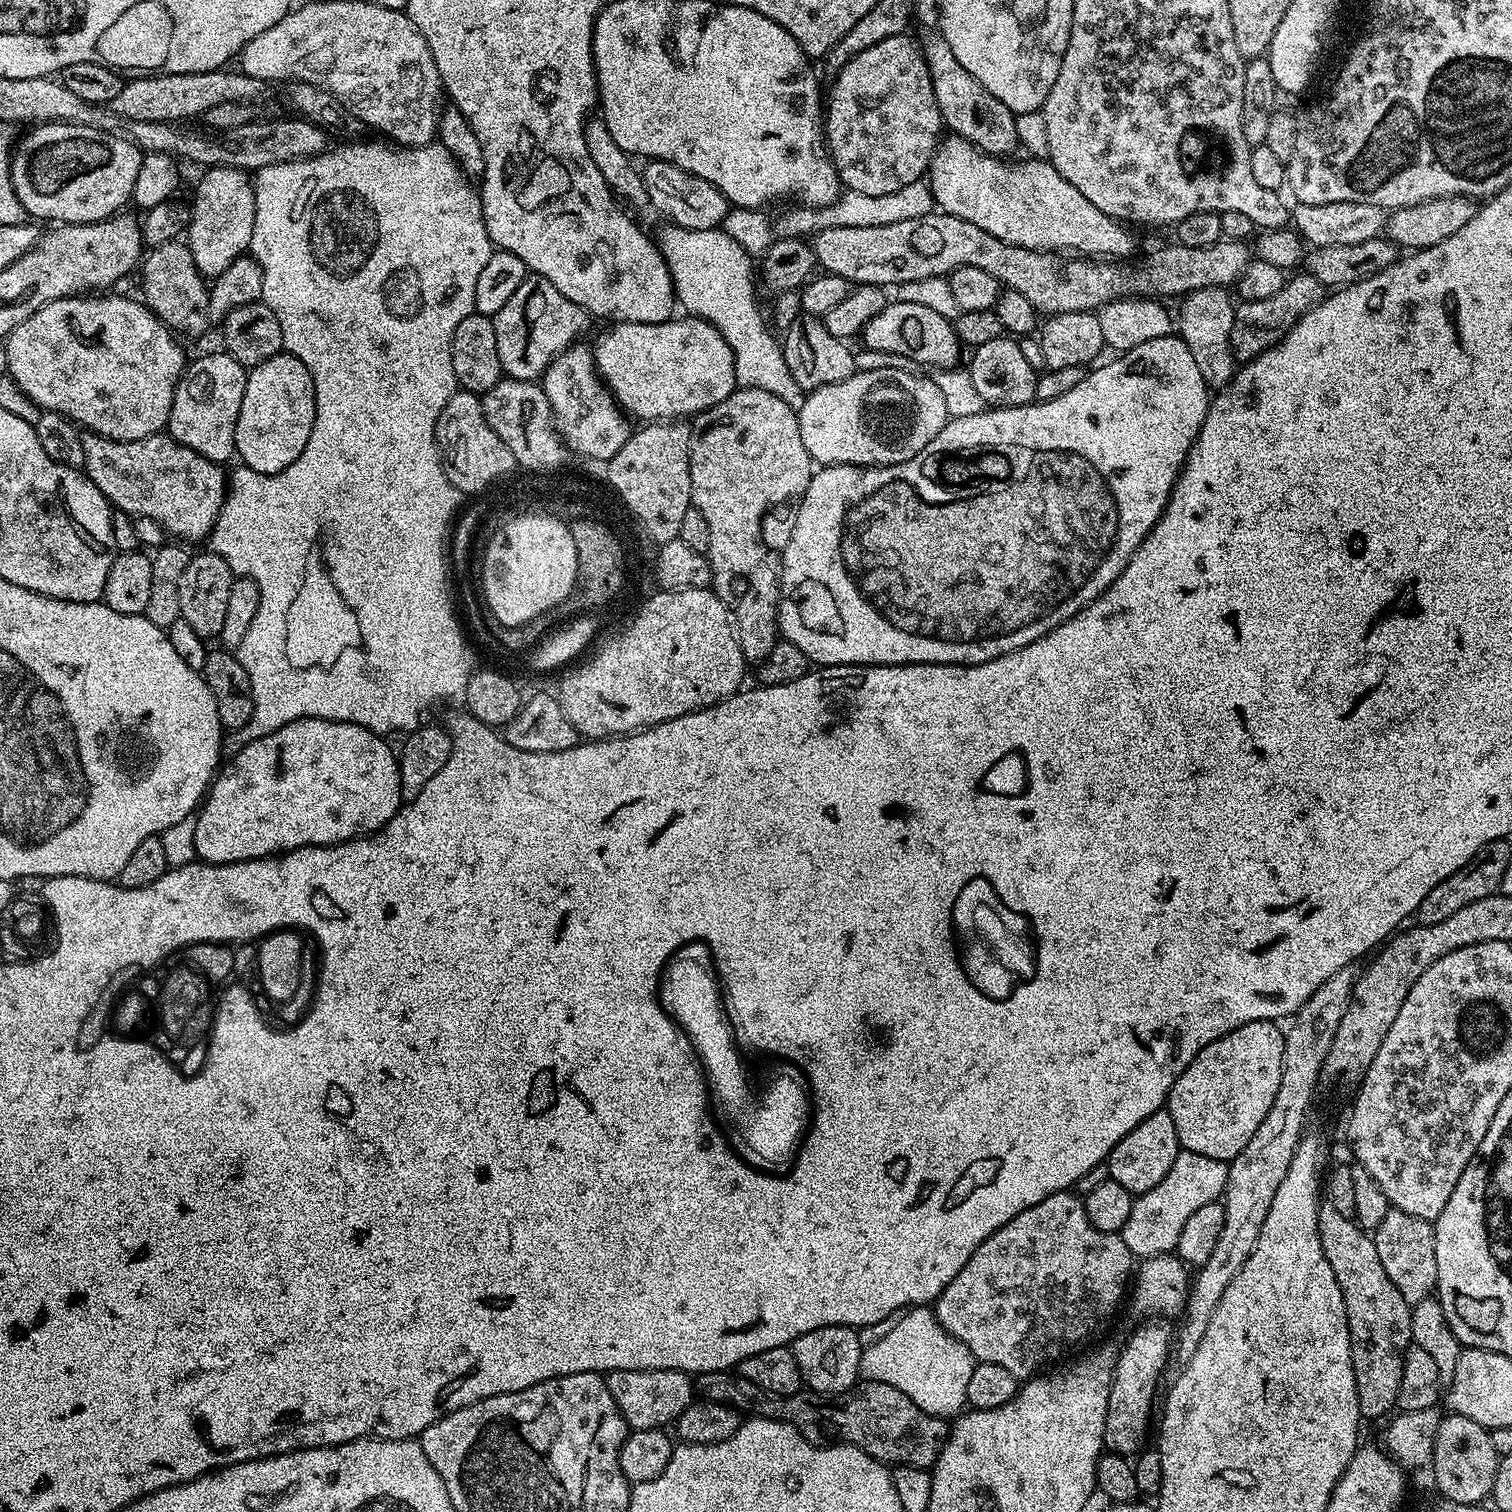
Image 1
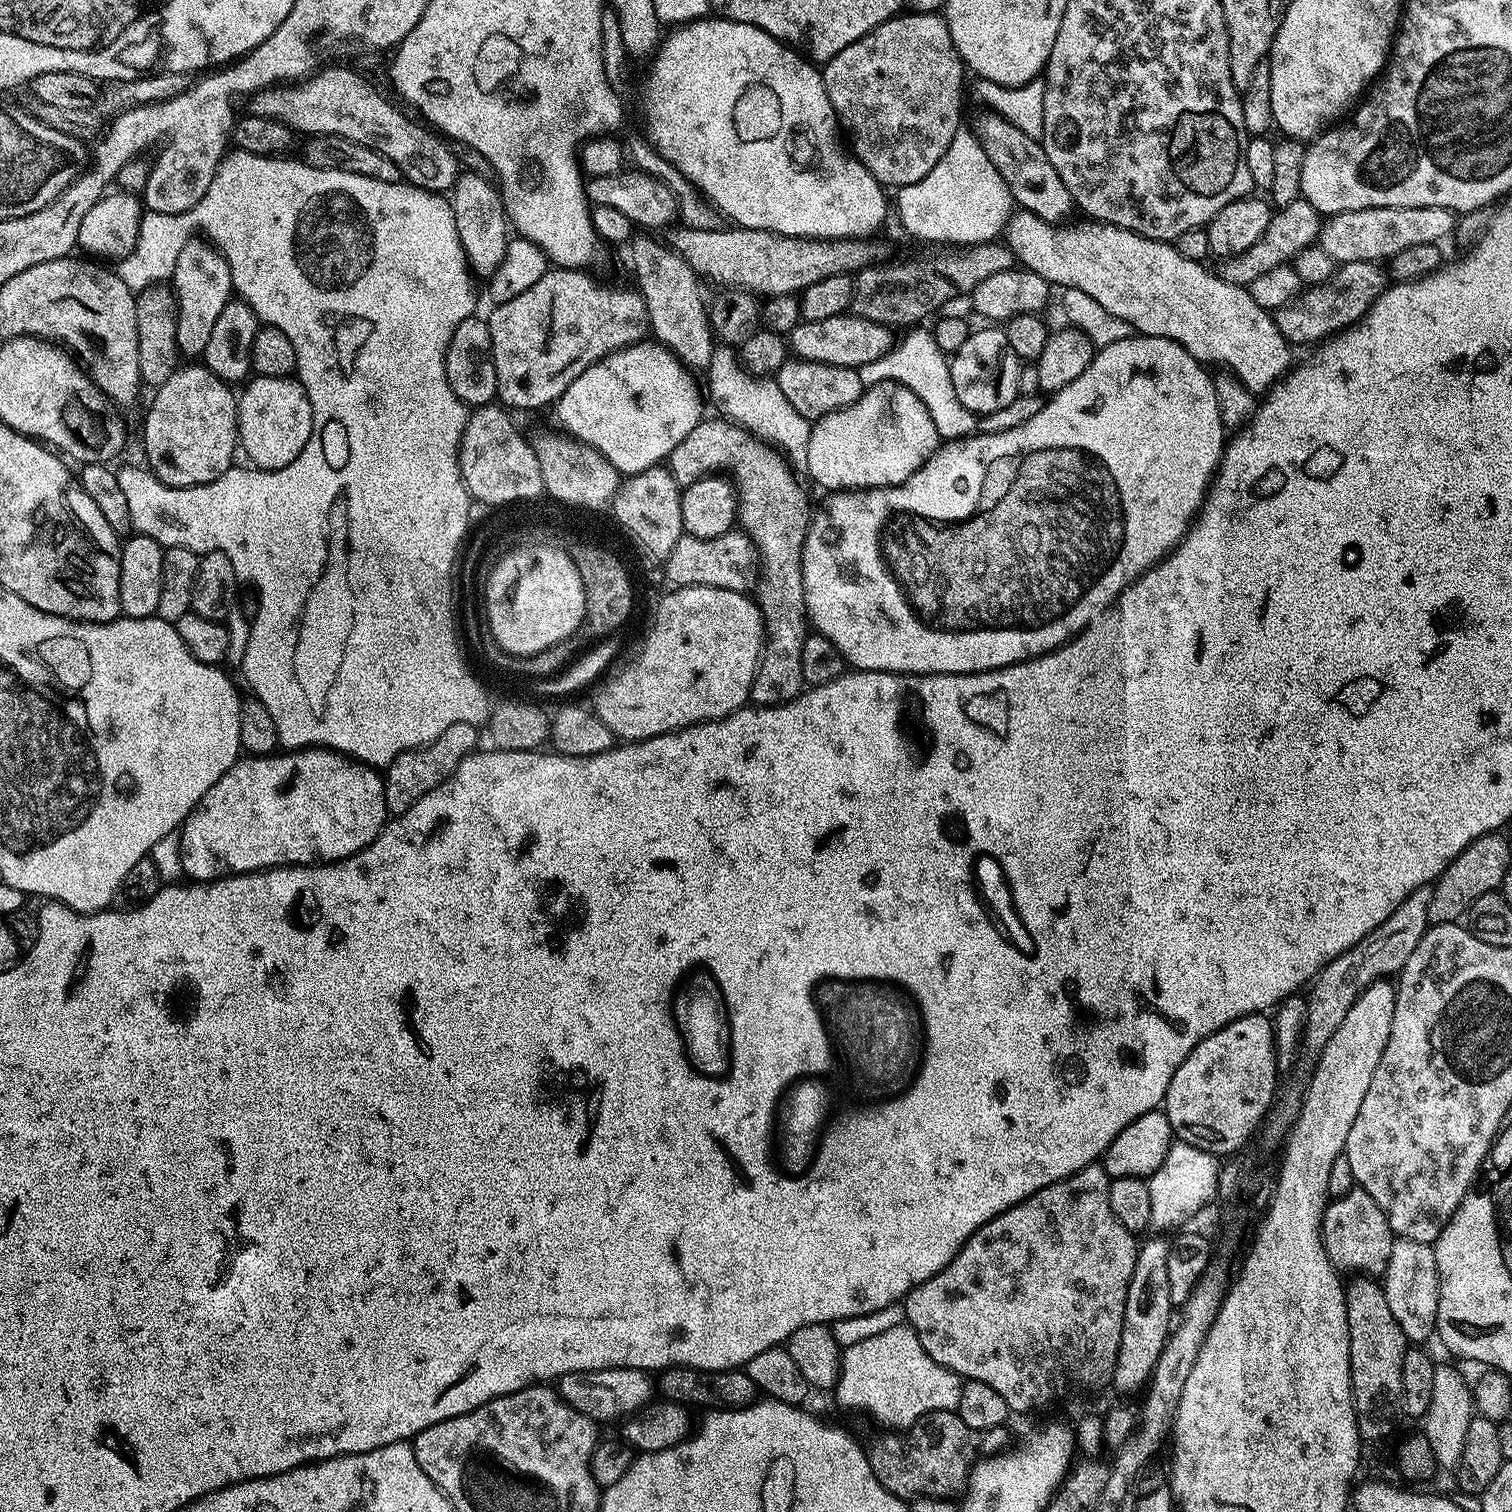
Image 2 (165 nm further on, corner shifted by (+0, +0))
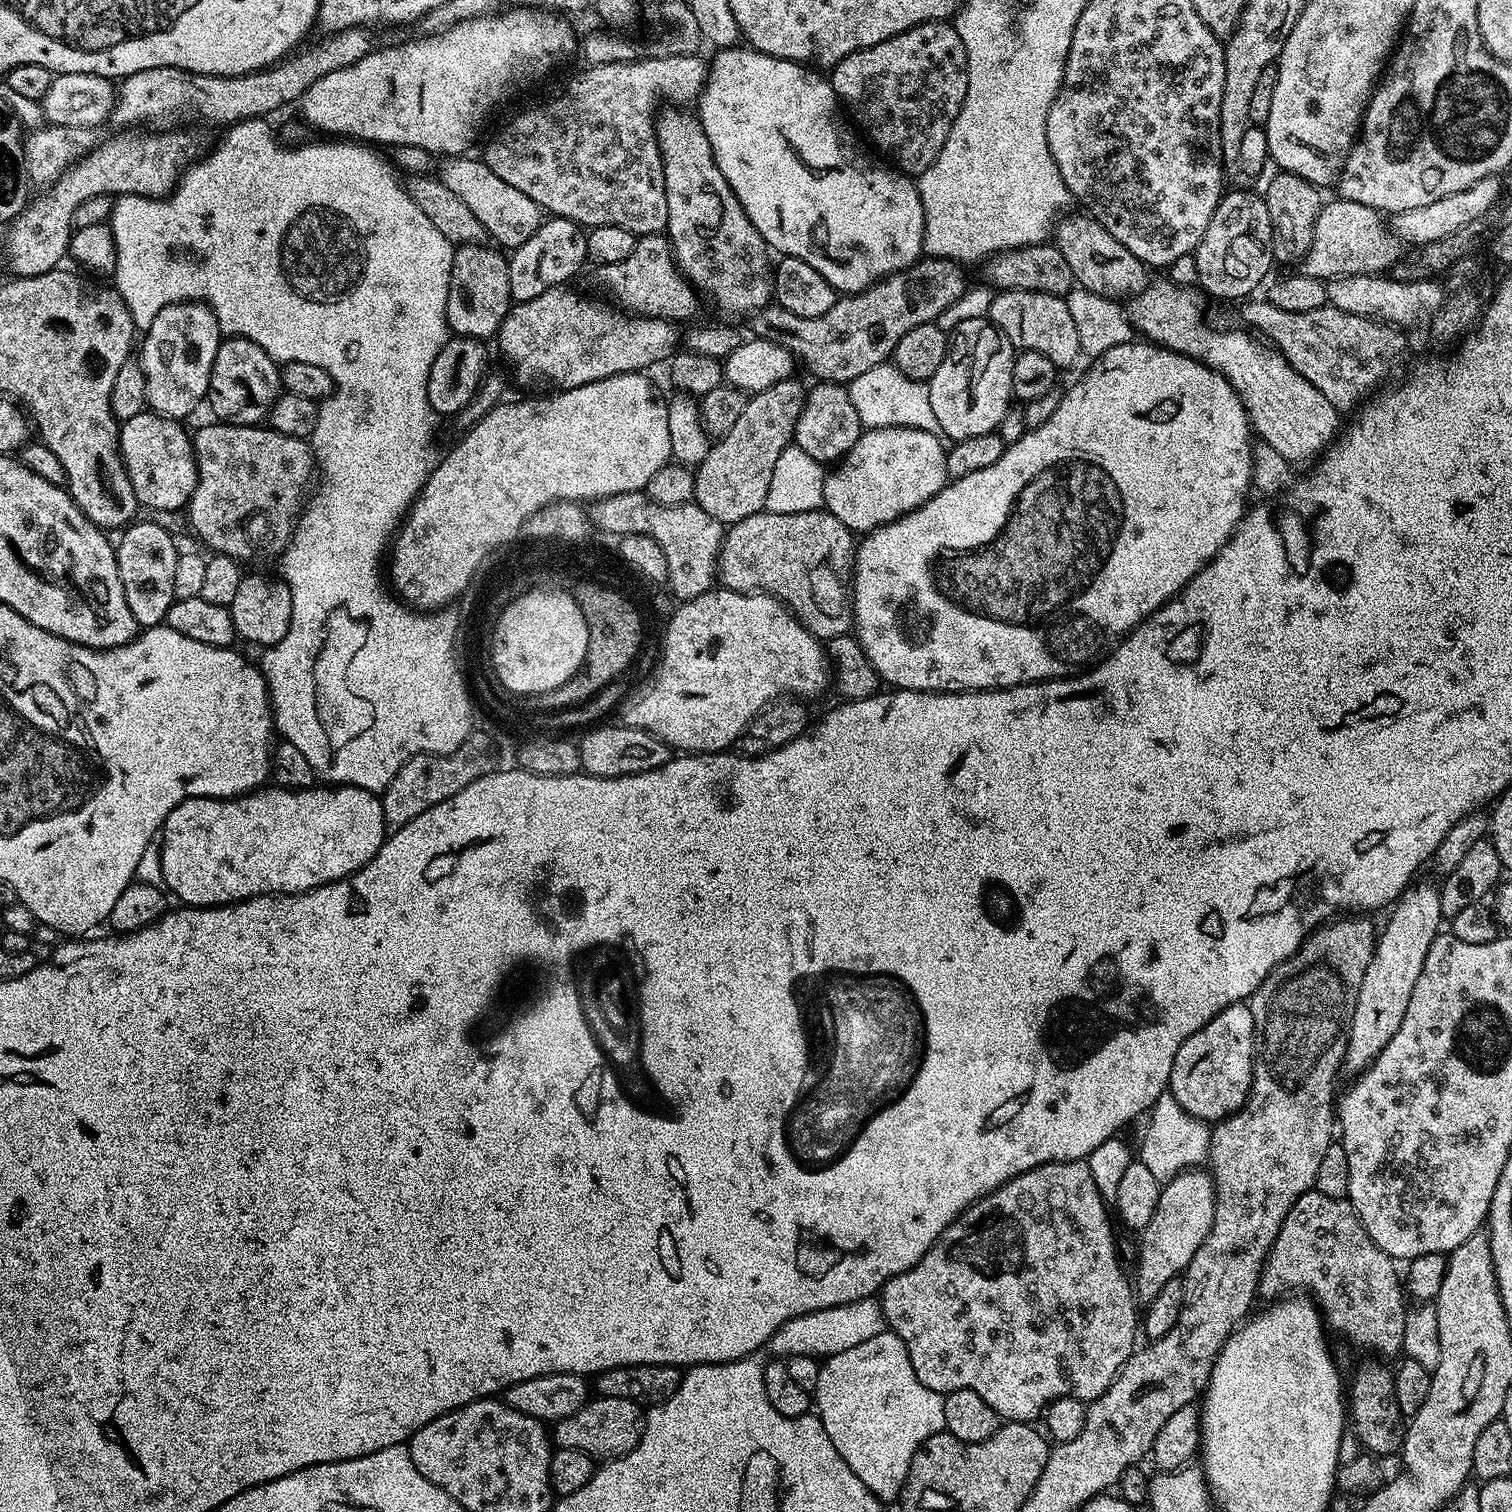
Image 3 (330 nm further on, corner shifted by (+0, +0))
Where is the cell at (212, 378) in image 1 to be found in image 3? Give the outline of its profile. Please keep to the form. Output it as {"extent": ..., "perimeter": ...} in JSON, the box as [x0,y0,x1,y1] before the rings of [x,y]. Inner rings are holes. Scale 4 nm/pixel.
{"extent":[120,410,196,512],"perimeter":[[[145,410],[134,414],[134,418],[123,421],[120,426],[120,457],[124,460],[124,468],[130,474],[130,486],[134,486],[134,494],[136,495],[136,503],[141,509],[153,508],[156,512],[176,512],[187,505],[188,499],[192,497],[192,491],[196,485],[196,455],[192,449],[192,437],[190,435],[189,429],[184,429],[185,425],[178,420],[171,420],[165,416],[160,416],[158,413]]]}

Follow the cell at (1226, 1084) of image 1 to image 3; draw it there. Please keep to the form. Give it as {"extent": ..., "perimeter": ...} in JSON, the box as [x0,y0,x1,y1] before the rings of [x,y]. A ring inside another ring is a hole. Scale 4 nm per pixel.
{"extent":[1168,1003,1254,1122],"perimeter":[[[1247,1003],[1226,1006],[1202,1030],[1174,1054],[1168,1087],[1170,1094],[1192,1116],[1205,1122],[1219,1122],[1232,1116],[1246,1102],[1252,1085],[1252,1055],[1254,1054],[1254,1018]]]}

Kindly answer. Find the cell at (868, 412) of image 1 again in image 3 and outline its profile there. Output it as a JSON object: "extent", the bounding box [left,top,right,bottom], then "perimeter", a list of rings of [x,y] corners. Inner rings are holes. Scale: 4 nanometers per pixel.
{"extent":[824,428,949,534],"perimeter":[[[870,428],[861,431],[858,442],[854,442],[844,459],[825,475],[824,508],[832,512],[834,518],[838,518],[838,522],[845,524],[854,534],[870,533],[905,516],[907,512],[913,512],[915,508],[934,498],[934,494],[938,494],[949,483],[948,453],[946,444],[944,446],[943,443],[945,441],[941,437],[913,428]]]}

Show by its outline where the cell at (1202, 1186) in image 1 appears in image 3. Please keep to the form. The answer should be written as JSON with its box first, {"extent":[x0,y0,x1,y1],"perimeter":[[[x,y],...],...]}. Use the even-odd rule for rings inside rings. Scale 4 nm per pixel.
{"extent":[1138,1094,1212,1182],"perimeter":[[[1171,1094],[1156,1099],[1156,1104],[1147,1117],[1148,1129],[1138,1144],[1138,1158],[1150,1169],[1150,1174],[1162,1182],[1173,1180],[1180,1172],[1203,1165],[1208,1159],[1212,1128],[1197,1116],[1192,1116]],[[1152,1116],[1152,1117],[1151,1117]],[[1149,1119],[1149,1120],[1148,1120]]]}

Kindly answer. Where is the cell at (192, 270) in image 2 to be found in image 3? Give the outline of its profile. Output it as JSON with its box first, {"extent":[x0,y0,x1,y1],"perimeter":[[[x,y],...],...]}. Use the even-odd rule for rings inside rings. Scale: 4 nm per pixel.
{"extent":[138,300,222,421],"perimeter":[[[185,300],[182,304],[171,304],[154,317],[154,322],[143,333],[144,341],[138,344],[138,359],[142,366],[142,374],[146,378],[147,407],[171,420],[183,421],[199,404],[205,403],[210,386],[210,370],[214,366],[214,354],[218,354],[218,346],[222,333],[218,326],[218,318],[211,306],[198,300]]]}

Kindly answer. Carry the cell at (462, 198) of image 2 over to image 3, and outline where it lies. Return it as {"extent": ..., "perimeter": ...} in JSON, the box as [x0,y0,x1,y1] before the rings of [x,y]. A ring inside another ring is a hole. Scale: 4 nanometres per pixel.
{"extent":[446,243,514,341],"perimeter":[[[487,243],[461,244],[452,253],[452,273],[448,283],[446,298],[446,318],[448,327],[457,336],[469,336],[475,340],[487,341],[488,336],[495,337],[500,331],[502,322],[508,317],[508,310],[514,301],[510,294],[510,274],[508,261],[503,251],[495,247],[487,248]]]}

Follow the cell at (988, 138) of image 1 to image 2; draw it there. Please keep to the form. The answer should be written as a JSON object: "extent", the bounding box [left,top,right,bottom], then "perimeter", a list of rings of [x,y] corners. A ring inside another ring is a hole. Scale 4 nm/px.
{"extent":[974,110,1074,225],"perimeter":[[[991,110],[983,114],[985,116],[974,126],[974,131],[990,162],[994,162],[998,174],[1002,174],[1002,182],[1006,182],[1013,201],[1023,211],[1042,218],[1048,224],[1063,225],[1069,219],[1067,216],[1074,212],[1072,195],[1070,190],[1066,190],[1066,182],[1058,178],[1058,170],[1050,166],[1043,143]]]}

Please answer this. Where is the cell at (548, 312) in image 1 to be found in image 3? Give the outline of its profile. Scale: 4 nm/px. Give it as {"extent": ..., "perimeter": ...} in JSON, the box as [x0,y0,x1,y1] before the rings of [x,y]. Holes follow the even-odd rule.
{"extent":[498,286,682,394],"perimeter":[[[572,286],[551,288],[538,298],[513,303],[498,341],[517,386],[529,388],[532,394],[565,392],[623,372],[648,370],[651,364],[667,361],[677,351],[682,336],[676,333],[673,321],[612,308],[579,296]]]}

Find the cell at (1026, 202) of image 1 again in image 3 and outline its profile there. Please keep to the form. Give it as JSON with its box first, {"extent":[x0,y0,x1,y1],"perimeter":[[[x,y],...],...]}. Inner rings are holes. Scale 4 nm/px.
{"extent":[1127,278,1342,466],"perimeter":[[[1167,278],[1155,280],[1145,284],[1138,295],[1127,301],[1127,318],[1133,329],[1139,335],[1141,332],[1144,335],[1141,337],[1145,341],[1159,344],[1161,348],[1168,348],[1172,352],[1180,352],[1191,360],[1197,360],[1199,364],[1205,364],[1206,367],[1225,376],[1232,389],[1238,394],[1242,406],[1247,410],[1248,422],[1252,430],[1259,439],[1274,446],[1274,450],[1278,450],[1278,454],[1282,454],[1282,458],[1286,458],[1288,464],[1299,466],[1299,464],[1309,463],[1308,465],[1311,465],[1319,460],[1341,431],[1342,420],[1340,424],[1341,413],[1338,409],[1330,402],[1326,402],[1326,397],[1317,388],[1310,386],[1310,382],[1306,382],[1302,374],[1295,372],[1286,362],[1284,355],[1267,343],[1261,342],[1251,331],[1239,332],[1236,328],[1211,328],[1204,321],[1205,297],[1196,288],[1183,288]]]}

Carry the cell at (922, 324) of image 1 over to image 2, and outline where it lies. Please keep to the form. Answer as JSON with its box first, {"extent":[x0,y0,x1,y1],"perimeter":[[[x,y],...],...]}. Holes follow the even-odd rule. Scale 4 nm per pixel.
{"extent":[786,314,894,370],"perimeter":[[[845,314],[834,318],[822,318],[822,322],[804,320],[787,333],[786,341],[795,359],[859,370],[866,366],[866,362],[878,362],[878,358],[891,351],[894,347],[892,336],[893,329],[863,320],[860,316]]]}

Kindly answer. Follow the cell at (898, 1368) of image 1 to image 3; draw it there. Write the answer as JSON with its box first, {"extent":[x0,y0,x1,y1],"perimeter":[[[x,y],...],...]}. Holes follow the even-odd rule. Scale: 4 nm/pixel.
{"extent":[814,1330,946,1502],"perimeter":[[[891,1330],[874,1334],[874,1338],[851,1350],[833,1352],[821,1363],[814,1389],[814,1412],[819,1416],[826,1434],[830,1434],[834,1450],[842,1454],[846,1466],[854,1470],[854,1475],[861,1480],[862,1486],[866,1486],[866,1490],[870,1490],[870,1494],[885,1502],[899,1497],[914,1454],[926,1438],[945,1431],[946,1422],[944,1396],[918,1382],[918,1374],[914,1374],[914,1366],[910,1366],[910,1354],[906,1354],[906,1342],[902,1342],[902,1338]]]}

